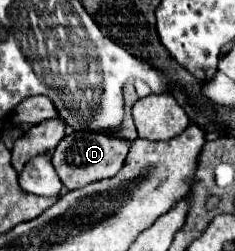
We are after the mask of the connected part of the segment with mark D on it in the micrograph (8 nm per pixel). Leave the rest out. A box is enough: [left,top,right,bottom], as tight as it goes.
[51,130,131,190]

